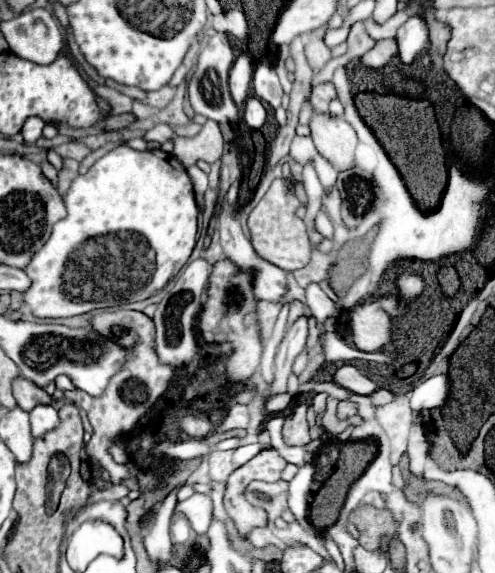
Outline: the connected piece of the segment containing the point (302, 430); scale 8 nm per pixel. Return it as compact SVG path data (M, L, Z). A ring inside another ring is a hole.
M303 404L297 405L292 414L284 418L284 442L286 444L308 444L310 442L310 426L306 418L306 410L303 410Z

